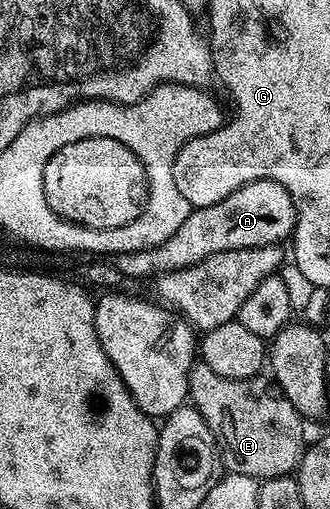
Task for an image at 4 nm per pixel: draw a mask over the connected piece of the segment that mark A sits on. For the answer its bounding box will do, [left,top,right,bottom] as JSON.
[112,180,298,280]

